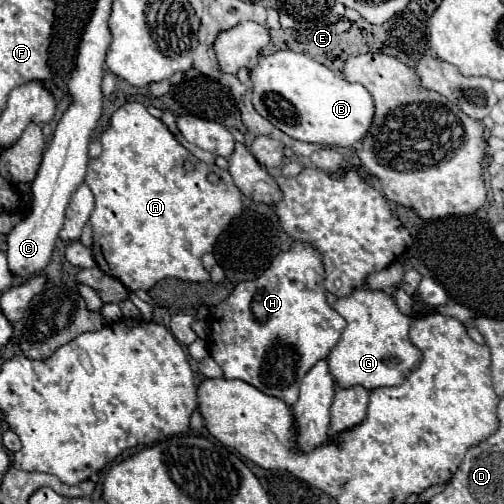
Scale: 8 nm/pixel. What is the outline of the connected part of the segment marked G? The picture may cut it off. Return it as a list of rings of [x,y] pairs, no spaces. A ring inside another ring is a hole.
[[[355,289],[347,297],[339,297],[331,305],[347,325],[341,331],[339,343],[331,349],[327,363],[329,373],[335,379],[335,387],[349,389],[363,385],[365,389],[377,387],[395,387],[401,385],[409,373],[419,365],[421,353],[409,341],[409,323],[411,317],[399,313],[391,295],[371,289]]]

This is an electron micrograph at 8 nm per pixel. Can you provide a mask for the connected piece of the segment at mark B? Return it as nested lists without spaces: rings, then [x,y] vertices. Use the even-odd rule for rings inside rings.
[[[287,49],[287,51],[275,51],[271,55],[261,57],[253,67],[249,67],[249,77],[253,83],[255,111],[293,139],[329,145],[329,147],[349,147],[349,145],[359,143],[371,125],[373,113],[375,113],[373,99],[363,85],[345,81],[342,67],[339,73],[335,73],[333,69],[327,69],[325,65],[317,63],[315,59],[307,55]]]

